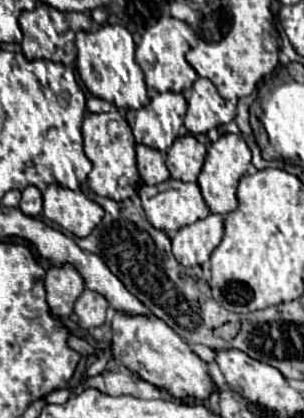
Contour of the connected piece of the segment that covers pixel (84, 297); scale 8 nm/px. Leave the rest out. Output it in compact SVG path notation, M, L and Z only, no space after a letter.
M85 290L75 302L75 314L79 318L79 326L85 330L101 326L105 322L105 312L107 312L107 300L97 292Z

